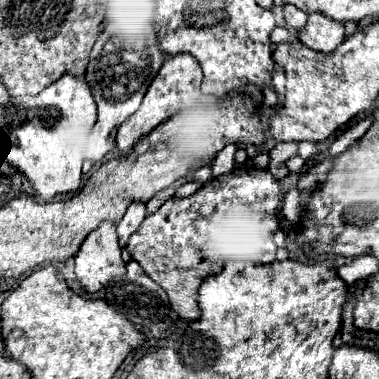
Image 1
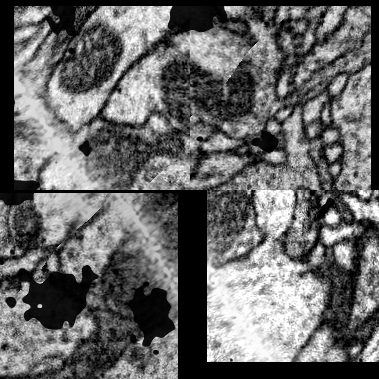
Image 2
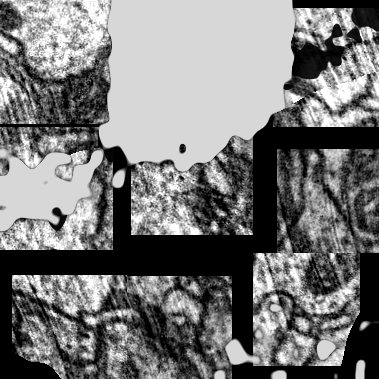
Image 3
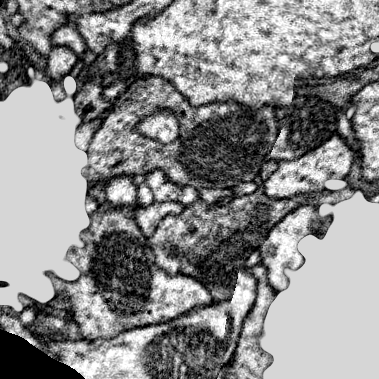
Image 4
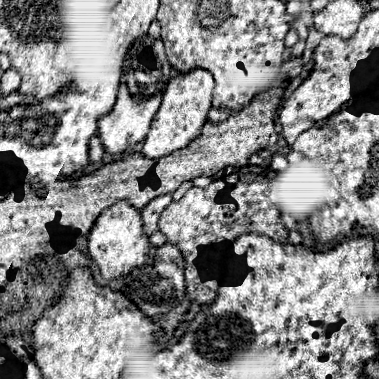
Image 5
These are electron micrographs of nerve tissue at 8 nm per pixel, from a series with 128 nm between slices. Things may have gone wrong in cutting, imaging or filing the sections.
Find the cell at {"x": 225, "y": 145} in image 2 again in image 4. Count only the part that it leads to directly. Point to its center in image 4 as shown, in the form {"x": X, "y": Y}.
{"x": 148, "y": 220}

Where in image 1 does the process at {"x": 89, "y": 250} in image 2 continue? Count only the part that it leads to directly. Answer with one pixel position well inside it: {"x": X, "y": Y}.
{"x": 103, "y": 255}

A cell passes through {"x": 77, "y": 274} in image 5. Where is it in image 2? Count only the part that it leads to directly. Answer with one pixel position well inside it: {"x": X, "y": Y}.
{"x": 18, "y": 326}

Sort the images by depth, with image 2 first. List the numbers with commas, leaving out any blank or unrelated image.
2, 4, 3, 1, 5

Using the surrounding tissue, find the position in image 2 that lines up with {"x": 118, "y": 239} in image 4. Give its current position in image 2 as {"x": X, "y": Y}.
{"x": 230, "y": 115}

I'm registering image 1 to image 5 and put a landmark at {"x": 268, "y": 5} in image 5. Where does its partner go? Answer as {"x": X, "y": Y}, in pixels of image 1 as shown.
{"x": 254, "y": 0}

